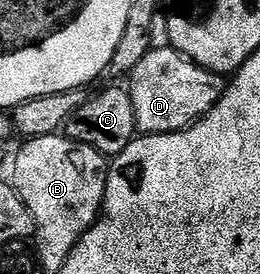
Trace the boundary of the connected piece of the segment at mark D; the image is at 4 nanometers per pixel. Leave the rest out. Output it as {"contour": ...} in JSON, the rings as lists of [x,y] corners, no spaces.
{"contour":[[[172,46],[153,49],[127,77],[127,91],[131,106],[135,108],[138,133],[158,136],[189,127],[194,120],[207,115],[215,102],[219,102],[226,83],[224,75],[194,64]]]}

